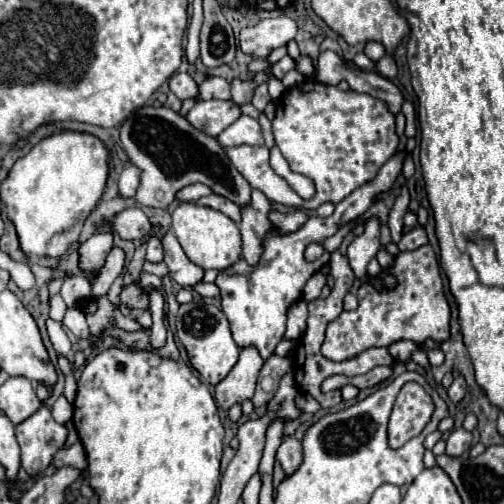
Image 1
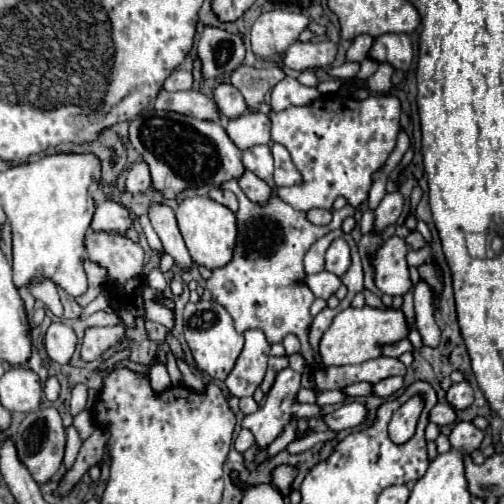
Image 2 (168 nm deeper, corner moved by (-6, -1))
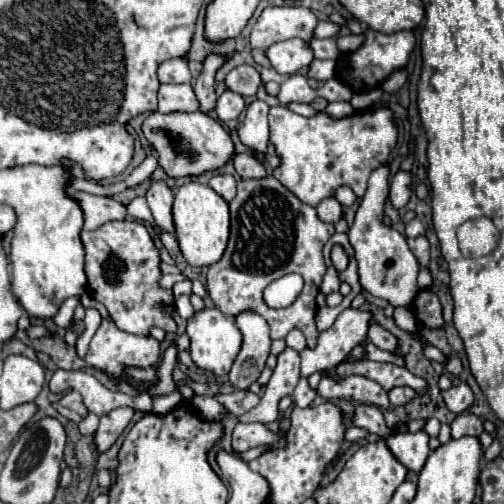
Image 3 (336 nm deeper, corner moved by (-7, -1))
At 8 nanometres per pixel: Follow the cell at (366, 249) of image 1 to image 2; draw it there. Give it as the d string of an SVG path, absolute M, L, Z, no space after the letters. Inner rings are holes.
M399 193L385 195L383 201L379 203L379 207L375 209L373 233L381 233L389 223L397 223L401 211L403 211L403 197Z

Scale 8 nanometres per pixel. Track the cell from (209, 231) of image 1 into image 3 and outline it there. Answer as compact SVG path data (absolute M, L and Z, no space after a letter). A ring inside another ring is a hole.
M184 183L174 197L172 205L172 217L176 227L176 241L180 245L180 251L184 259L194 267L204 267L216 263L228 241L228 229L230 229L230 215L228 215L228 203L208 185L204 183Z

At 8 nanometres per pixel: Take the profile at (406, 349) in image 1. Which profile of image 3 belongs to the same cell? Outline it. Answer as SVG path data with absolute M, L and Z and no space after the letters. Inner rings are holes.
M372 323L372 325L368 327L368 339L370 339L376 347L380 347L380 349L384 349L384 351L394 351L394 349L398 347L396 337L394 337L390 331L386 331L384 327L380 327L378 323Z

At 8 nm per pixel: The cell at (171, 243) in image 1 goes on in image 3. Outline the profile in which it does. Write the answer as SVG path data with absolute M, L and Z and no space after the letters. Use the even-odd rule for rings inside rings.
M152 179L150 189L146 193L150 211L154 215L156 225L162 231L174 233L174 219L172 219L172 201L174 201L174 191L166 185L164 179Z

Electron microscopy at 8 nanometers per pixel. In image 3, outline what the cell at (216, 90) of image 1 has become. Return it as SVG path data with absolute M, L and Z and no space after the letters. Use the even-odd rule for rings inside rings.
M224 91L220 97L218 97L218 103L216 103L216 113L218 113L218 119L228 123L228 121L234 121L240 117L240 113L244 111L244 99L238 95L238 93L232 93L232 91Z

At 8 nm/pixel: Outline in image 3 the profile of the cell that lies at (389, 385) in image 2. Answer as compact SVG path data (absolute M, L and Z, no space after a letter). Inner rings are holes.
M396 387L396 389L392 389L388 395L390 395L390 403L392 403L394 407L406 405L408 401L412 401L412 399L416 397L416 393L414 393L412 389L408 389L408 387Z

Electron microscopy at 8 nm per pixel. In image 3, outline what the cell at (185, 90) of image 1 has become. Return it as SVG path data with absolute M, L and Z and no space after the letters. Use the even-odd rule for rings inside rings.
M176 57L160 63L158 79L160 83L190 83L190 69L186 59Z

